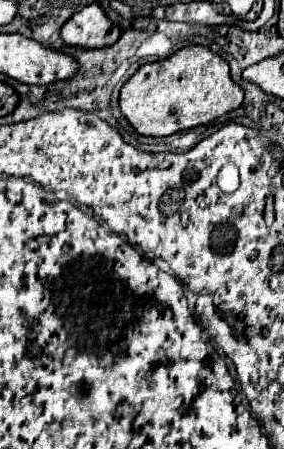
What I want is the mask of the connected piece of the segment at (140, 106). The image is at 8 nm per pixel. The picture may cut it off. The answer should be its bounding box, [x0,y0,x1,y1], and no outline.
[120,45,244,137]

